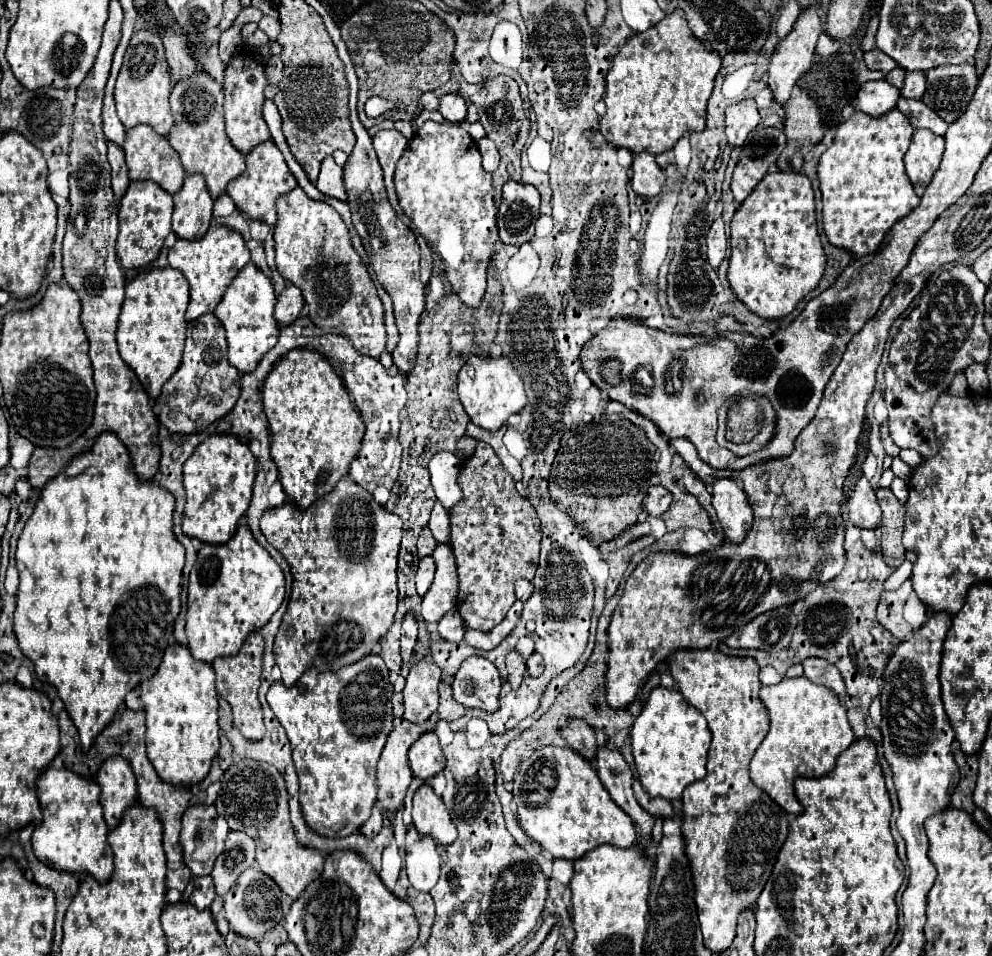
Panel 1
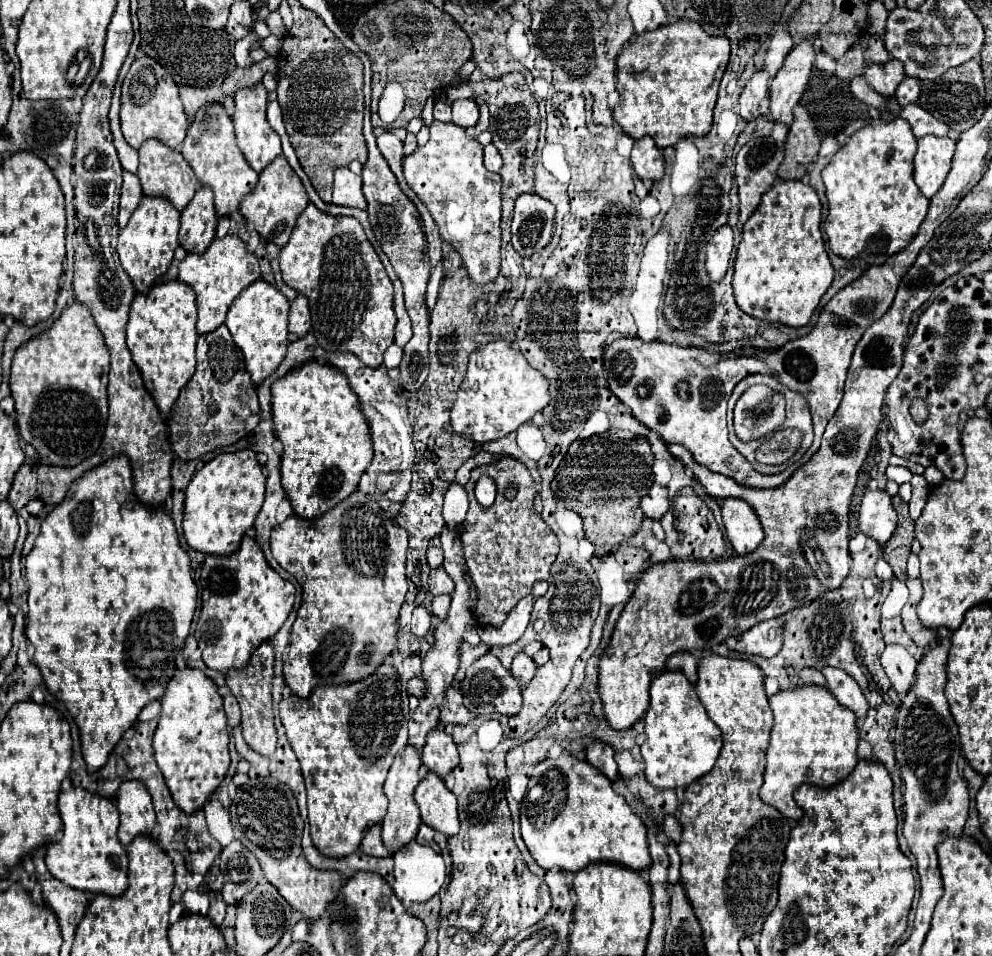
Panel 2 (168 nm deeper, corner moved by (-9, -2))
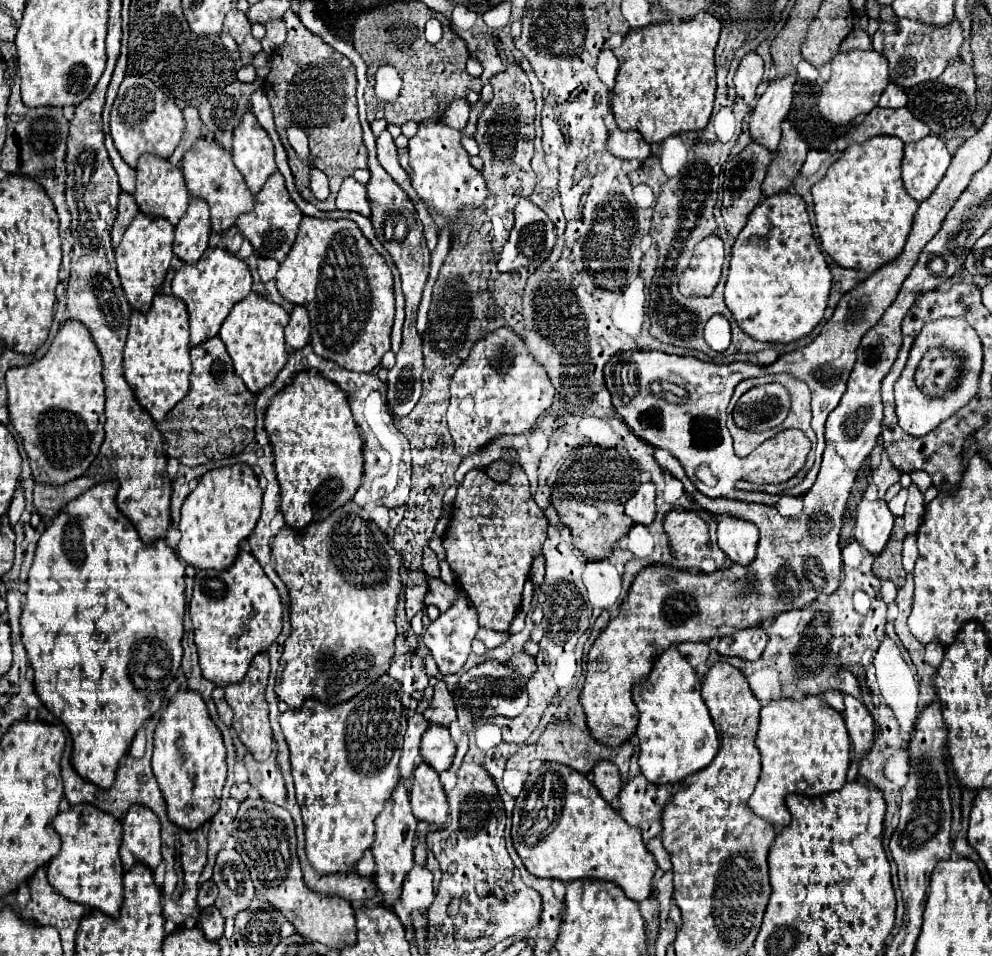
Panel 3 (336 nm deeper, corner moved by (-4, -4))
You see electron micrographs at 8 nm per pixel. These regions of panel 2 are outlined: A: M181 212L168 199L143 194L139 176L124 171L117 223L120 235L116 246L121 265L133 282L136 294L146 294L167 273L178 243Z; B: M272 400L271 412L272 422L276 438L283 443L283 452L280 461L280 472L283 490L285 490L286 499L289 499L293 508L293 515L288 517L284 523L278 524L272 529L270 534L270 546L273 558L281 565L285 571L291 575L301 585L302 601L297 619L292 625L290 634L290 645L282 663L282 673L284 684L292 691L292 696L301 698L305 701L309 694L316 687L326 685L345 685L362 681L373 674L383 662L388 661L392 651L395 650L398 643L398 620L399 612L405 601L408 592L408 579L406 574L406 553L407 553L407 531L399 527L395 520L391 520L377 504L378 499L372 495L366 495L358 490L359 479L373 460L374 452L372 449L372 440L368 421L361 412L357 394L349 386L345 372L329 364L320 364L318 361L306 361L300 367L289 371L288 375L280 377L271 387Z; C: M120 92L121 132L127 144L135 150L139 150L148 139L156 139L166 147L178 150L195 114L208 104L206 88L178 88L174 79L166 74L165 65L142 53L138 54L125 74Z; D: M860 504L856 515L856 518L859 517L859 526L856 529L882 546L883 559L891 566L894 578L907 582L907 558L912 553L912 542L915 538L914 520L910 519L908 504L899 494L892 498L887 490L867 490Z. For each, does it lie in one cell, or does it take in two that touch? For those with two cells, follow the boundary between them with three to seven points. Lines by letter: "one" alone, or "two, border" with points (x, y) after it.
A: two, border (144, 195), (133, 213), (121, 230)
B: two, border (358, 490), (353, 491), (315, 518), (303, 518), (293, 514)
C: two, border (179, 88), (180, 101), (185, 116), (190, 121)
D: two, border (892, 498), (891, 503), (897, 515), (897, 522), (894, 531), (883, 546)

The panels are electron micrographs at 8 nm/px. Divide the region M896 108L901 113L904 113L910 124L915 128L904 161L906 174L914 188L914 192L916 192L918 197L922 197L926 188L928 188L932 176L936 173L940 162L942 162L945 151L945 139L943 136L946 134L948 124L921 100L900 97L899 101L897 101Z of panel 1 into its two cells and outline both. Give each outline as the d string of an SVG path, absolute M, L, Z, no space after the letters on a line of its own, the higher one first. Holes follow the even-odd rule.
M900 97L896 108L907 117L910 124L917 129L929 129L936 135L944 136L948 124L937 113L917 99Z
M914 129L913 137L904 161L906 174L914 192L922 197L942 162L945 139L929 129Z

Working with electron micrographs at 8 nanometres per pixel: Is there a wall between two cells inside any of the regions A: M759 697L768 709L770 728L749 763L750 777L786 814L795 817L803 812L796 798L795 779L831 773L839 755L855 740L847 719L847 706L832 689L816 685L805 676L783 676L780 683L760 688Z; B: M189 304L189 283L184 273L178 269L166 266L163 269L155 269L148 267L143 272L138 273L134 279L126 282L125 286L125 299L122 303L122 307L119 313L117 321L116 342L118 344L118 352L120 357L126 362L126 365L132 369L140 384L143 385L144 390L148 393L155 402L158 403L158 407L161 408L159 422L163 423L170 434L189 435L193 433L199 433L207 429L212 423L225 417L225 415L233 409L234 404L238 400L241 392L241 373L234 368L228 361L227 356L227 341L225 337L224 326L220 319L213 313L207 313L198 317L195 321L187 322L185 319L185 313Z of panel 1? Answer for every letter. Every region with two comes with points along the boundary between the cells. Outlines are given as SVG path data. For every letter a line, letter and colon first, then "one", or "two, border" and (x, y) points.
A: one
B: two, border (187, 322), (180, 362), (154, 399)

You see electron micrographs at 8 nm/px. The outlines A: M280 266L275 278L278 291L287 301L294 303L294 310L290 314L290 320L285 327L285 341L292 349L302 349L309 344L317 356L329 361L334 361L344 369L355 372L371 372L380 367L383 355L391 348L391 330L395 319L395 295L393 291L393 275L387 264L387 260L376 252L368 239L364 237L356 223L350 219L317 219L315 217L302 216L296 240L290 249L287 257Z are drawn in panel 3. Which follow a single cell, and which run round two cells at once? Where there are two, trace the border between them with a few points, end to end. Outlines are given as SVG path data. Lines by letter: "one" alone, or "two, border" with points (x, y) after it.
A: two, border (295, 306), (301, 305), (308, 313), (310, 323), (309, 343)

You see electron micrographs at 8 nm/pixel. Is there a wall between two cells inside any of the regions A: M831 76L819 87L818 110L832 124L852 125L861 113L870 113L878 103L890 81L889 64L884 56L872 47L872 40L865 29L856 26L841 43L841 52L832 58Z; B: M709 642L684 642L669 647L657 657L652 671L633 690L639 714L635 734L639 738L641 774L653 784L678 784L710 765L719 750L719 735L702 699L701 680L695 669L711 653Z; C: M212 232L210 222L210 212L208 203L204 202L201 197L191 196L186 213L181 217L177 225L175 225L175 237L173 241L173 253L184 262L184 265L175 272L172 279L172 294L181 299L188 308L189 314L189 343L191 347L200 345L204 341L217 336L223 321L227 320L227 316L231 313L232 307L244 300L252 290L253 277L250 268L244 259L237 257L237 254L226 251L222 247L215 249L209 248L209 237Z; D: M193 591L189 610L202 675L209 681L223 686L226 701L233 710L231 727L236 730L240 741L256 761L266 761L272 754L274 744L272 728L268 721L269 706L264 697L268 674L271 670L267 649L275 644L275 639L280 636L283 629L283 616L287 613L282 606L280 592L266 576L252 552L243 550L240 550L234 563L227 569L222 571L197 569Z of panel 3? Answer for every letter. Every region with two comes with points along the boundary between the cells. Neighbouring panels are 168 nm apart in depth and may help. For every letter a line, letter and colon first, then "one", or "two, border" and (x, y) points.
A: two, border (873, 48), (869, 50), (852, 49), (841, 52)
B: two, border (677, 646), (677, 650), (694, 669)
C: two, border (208, 247), (194, 262), (184, 262)
D: two, border (266, 652), (258, 653), (251, 660), (242, 679), (222, 685)

